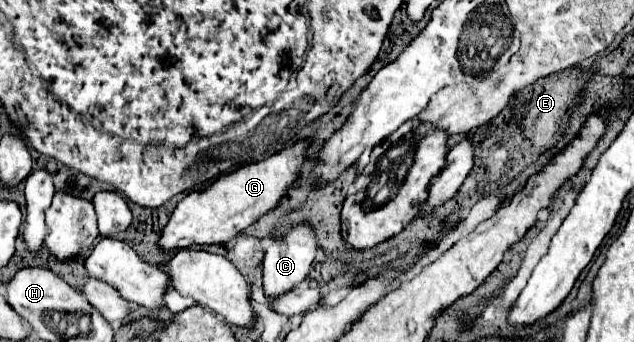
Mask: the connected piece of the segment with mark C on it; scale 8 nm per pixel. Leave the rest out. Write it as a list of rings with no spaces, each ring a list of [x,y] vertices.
[[[296,225],[284,239],[270,241],[266,253],[264,253],[264,295],[268,299],[276,299],[294,287],[298,287],[314,261],[316,255],[316,243],[314,243],[314,229],[310,225]]]

